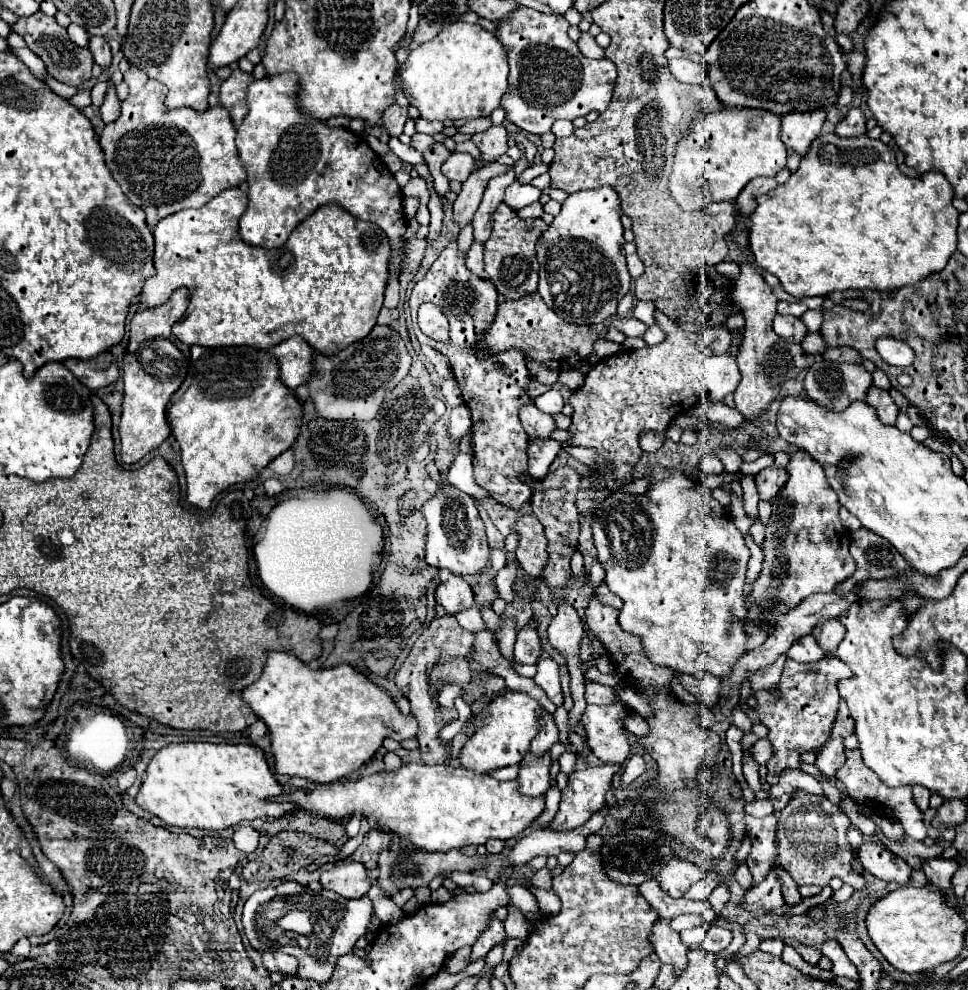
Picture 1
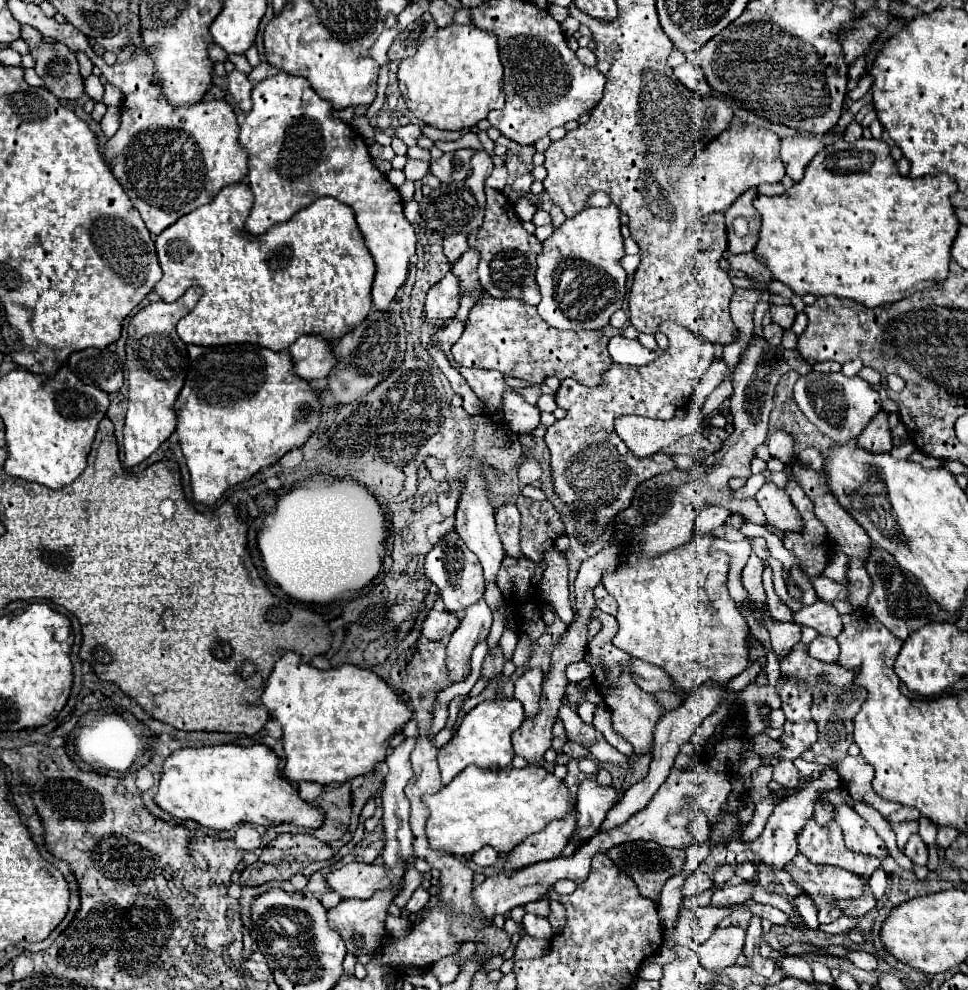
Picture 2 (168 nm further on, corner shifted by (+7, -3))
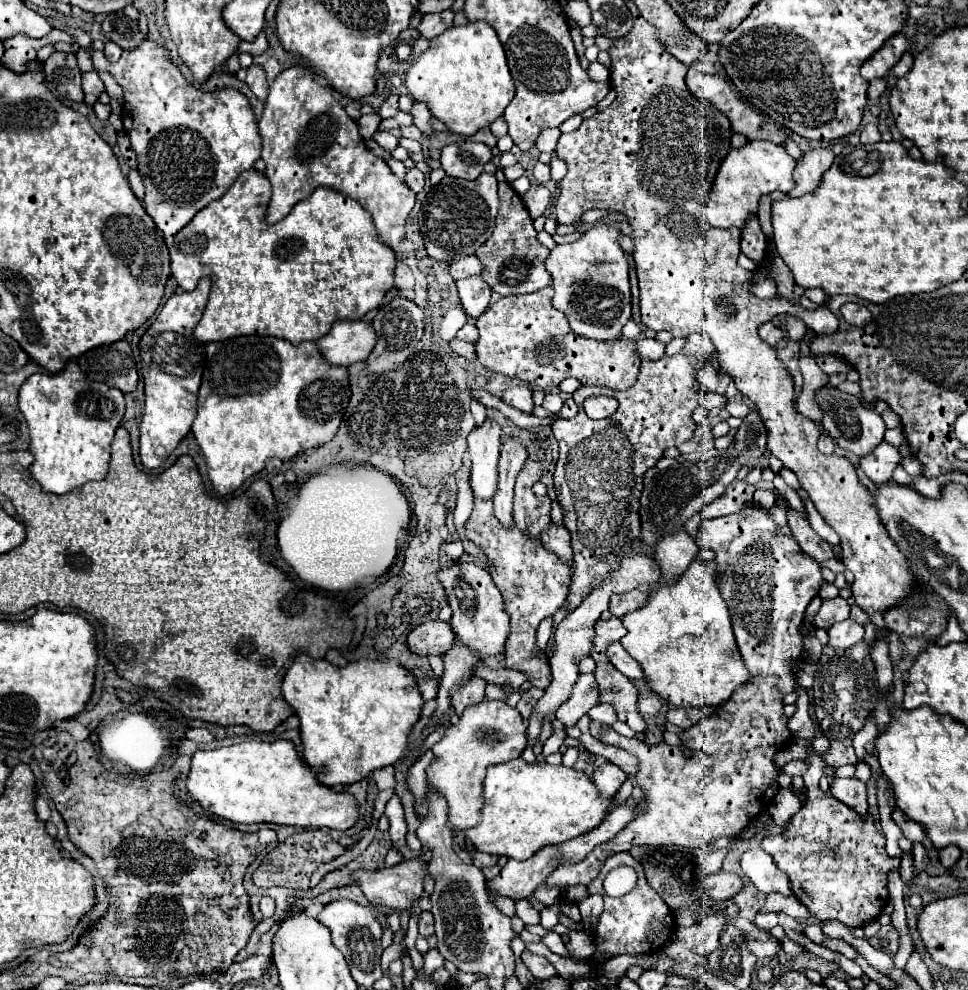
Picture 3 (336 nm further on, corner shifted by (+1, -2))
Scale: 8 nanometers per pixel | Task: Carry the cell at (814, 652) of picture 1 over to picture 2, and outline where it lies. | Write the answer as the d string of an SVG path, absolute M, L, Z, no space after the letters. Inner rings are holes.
M816 636L808 648L806 648L808 656L816 658L816 660L822 660L822 662L836 662L838 660L838 642L836 640L830 640L826 636Z

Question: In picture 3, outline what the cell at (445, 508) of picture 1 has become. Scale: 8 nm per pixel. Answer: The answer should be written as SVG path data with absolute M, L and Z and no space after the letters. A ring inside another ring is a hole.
M456 561L452 567L440 571L438 579L446 589L448 603L454 611L450 625L458 641L464 643L470 651L474 651L478 659L502 653L506 649L506 639L510 635L510 617L504 611L502 595L498 587L492 583L490 573L476 565L460 565Z

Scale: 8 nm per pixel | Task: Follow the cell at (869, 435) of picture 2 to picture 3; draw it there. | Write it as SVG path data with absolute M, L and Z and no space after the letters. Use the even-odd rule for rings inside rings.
M886 441L880 447L876 447L876 451L872 451L872 455L866 455L864 459L860 459L862 471L874 483L890 481L898 463L900 463L898 449L894 445L890 445L890 443L886 443Z

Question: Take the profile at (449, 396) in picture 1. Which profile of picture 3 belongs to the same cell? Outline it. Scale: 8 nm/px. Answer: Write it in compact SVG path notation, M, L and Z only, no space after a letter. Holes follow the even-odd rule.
M516 385L512 389L508 389L502 397L502 401L506 401L508 405L524 411L524 413L532 413L534 401L532 401L532 389L528 385Z

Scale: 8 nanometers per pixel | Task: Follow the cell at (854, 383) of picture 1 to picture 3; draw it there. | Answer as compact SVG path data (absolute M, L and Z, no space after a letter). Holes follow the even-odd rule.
M826 385L816 393L816 401L822 405L822 411L824 411L822 425L824 425L826 433L830 437L834 437L838 447L842 447L844 451L850 451L856 457L864 457L864 455L872 453L884 441L886 425L884 425L882 417L874 409L866 409L864 405L860 405L860 401L854 395L836 391L834 387Z

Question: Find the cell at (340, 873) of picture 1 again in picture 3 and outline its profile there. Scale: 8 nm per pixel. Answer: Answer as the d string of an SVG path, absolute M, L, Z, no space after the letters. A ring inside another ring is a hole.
M412 859L378 871L356 871L352 875L372 905L384 905L394 911L410 911L424 893L424 875L428 863Z

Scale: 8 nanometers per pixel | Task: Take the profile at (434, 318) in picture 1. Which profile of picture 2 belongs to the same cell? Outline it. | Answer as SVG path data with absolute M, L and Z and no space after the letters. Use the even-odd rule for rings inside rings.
M480 298L470 310L464 336L452 346L450 352L460 366L498 370L504 376L522 378L530 384L540 384L544 378L556 376L560 380L574 378L580 384L594 386L606 366L612 364L606 346L608 338L600 330L572 332L550 328L538 316L536 306L522 300Z

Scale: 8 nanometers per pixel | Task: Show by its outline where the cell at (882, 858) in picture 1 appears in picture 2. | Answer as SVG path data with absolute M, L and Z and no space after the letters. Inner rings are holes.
M842 804L836 808L836 822L840 824L846 840L846 848L858 854L874 856L886 860L890 856L884 840L876 834L876 830L850 806Z

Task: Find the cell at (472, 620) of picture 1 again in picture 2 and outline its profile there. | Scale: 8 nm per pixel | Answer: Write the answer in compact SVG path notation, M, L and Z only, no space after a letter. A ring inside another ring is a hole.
M461 695L455 697L449 704L449 717L447 720L447 725L454 727L458 719L458 713L460 710L460 704L468 698L467 695Z

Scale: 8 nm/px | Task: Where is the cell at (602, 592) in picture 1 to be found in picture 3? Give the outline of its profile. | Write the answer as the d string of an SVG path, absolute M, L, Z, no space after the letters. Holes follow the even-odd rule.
M634 589L630 593L622 593L622 595L612 595L610 611L616 617L624 617L626 613L632 613L632 611L640 609L646 601L648 601L648 593L640 591L640 589Z

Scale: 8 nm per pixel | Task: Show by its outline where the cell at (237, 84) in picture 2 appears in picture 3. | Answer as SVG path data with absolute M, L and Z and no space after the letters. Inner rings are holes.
M254 63L254 65L248 67L246 83L248 83L248 87L252 89L252 93L254 93L260 101L266 101L270 85L268 85L268 79L266 79L266 73L264 73L262 65L256 65L256 63Z

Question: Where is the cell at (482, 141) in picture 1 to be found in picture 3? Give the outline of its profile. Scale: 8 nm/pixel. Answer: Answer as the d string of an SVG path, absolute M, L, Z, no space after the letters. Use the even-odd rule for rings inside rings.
M484 173L472 183L456 183L454 177L444 177L434 185L420 207L418 225L424 239L428 257L438 263L452 263L474 255L476 249L490 239L498 215L498 181L494 175Z

